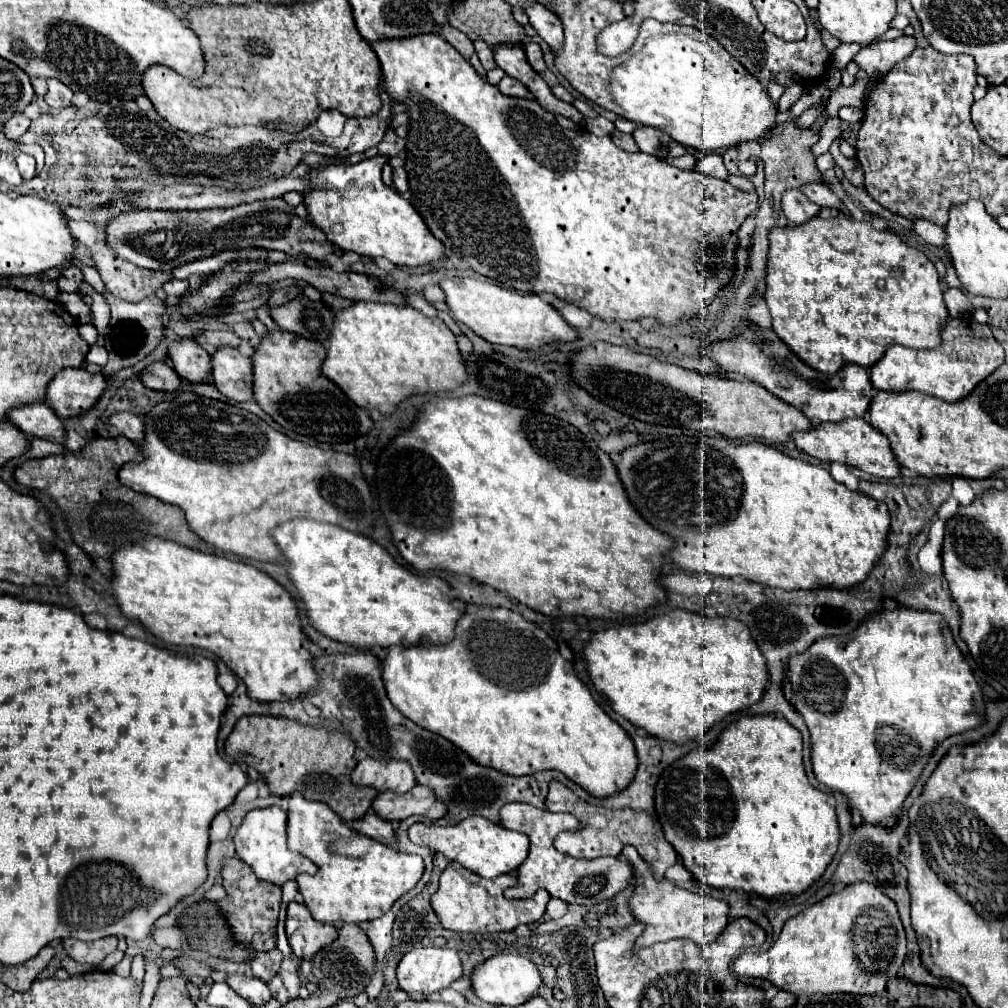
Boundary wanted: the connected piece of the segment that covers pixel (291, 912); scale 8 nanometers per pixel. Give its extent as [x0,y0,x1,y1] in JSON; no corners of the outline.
[286,903,336,959]

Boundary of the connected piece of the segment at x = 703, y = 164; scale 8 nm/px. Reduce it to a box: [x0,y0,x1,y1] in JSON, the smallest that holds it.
[694,153,728,179]

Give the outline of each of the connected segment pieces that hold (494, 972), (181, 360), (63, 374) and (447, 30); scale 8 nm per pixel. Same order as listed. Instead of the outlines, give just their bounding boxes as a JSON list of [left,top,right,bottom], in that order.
[[470,953,542,1007],[170,339,212,383],[46,369,106,417],[440,23,474,59]]

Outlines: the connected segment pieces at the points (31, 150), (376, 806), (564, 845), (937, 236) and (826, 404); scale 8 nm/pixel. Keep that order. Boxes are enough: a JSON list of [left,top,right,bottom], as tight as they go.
[[16,142,45,174],[372,785,445,823],[546,781,676,881],[914,221,946,247],[710,325,876,425]]

